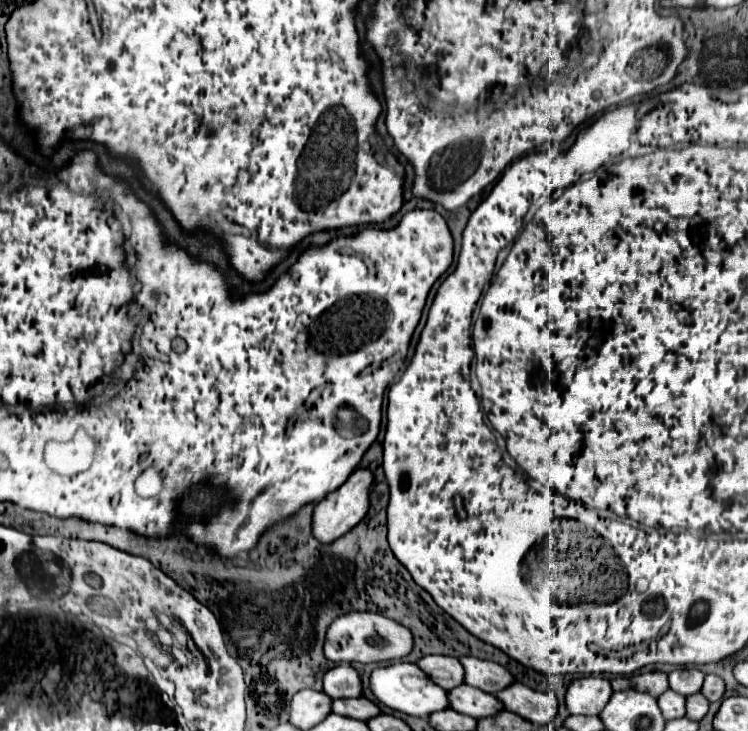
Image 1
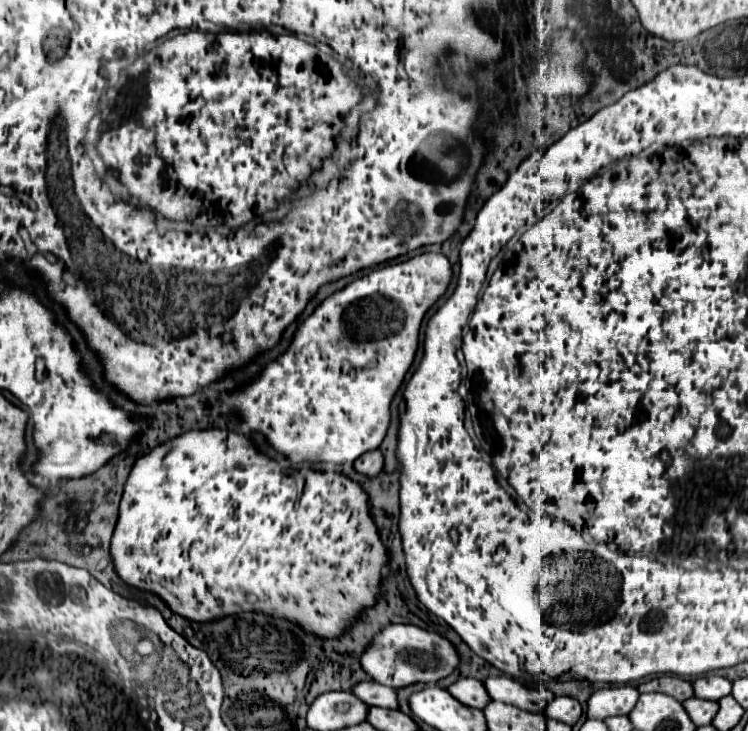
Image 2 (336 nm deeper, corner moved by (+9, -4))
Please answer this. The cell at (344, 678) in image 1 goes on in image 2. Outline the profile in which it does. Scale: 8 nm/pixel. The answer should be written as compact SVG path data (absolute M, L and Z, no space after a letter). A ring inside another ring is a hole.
M376 681L358 683L354 687L354 695L368 705L398 709L398 691L392 689L392 687L386 687L386 685L378 685Z

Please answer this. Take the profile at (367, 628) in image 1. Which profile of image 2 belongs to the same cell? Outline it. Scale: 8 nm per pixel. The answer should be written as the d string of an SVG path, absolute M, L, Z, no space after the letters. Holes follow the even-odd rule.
M388 625L374 637L360 663L374 681L400 689L414 683L436 683L452 675L458 669L458 651L438 633L424 631L416 625Z

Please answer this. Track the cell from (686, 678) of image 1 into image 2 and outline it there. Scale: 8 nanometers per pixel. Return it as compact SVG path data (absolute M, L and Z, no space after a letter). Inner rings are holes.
M706 675L706 677L698 677L694 681L694 693L700 699L718 701L718 699L730 695L730 689L732 689L732 681L728 681L726 677L720 677L720 675Z

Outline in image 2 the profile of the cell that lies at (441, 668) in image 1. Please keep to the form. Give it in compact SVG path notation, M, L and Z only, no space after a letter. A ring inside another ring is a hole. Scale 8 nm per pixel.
M470 677L456 681L454 685L450 685L448 691L452 693L452 697L456 697L460 703L464 703L468 707L484 709L492 701L490 695L486 693L486 687L480 681L470 679Z

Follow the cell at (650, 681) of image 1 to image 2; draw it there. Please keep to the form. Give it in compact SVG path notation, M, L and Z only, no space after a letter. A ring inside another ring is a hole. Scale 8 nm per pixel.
M664 675L664 677L660 677L660 693L672 695L678 701L686 701L686 699L690 699L694 695L692 681L686 681L686 679L680 679L680 677L672 677L672 675Z

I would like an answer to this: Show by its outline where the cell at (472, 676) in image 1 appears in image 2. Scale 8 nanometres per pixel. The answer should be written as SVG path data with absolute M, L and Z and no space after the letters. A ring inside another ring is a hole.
M488 677L486 689L494 701L502 701L508 705L514 705L524 711L544 713L546 705L554 699L554 693L548 689L528 689L522 683L514 681L512 677Z

